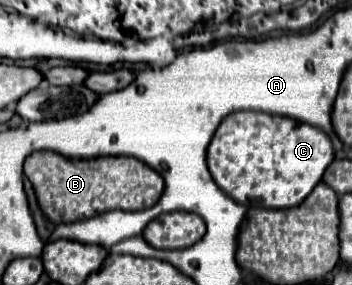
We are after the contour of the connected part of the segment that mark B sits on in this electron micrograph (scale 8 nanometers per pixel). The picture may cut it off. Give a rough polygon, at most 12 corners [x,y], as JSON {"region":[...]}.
{"region":[[26,157],[54,225],[154,207],[162,177],[134,157]]}

